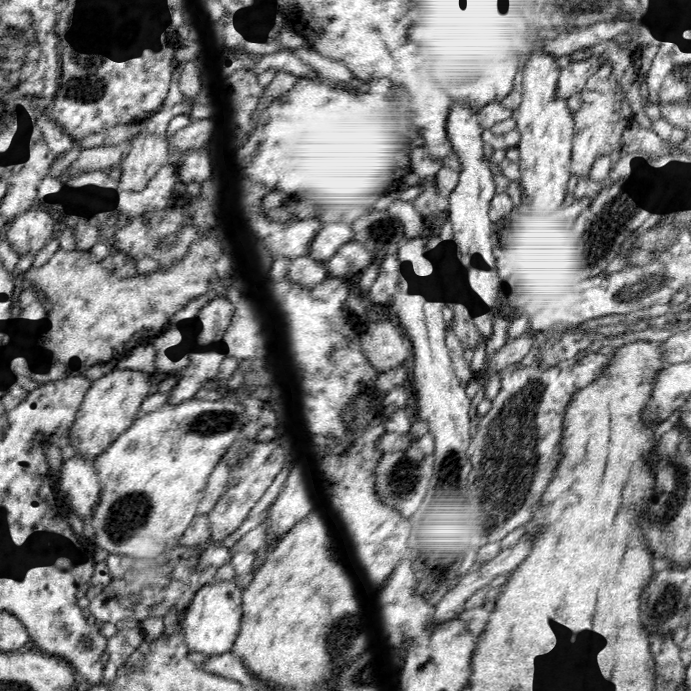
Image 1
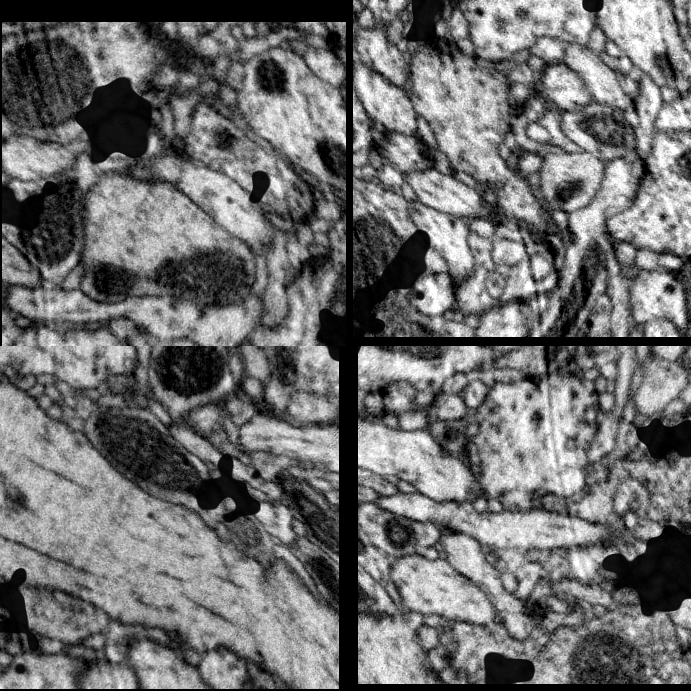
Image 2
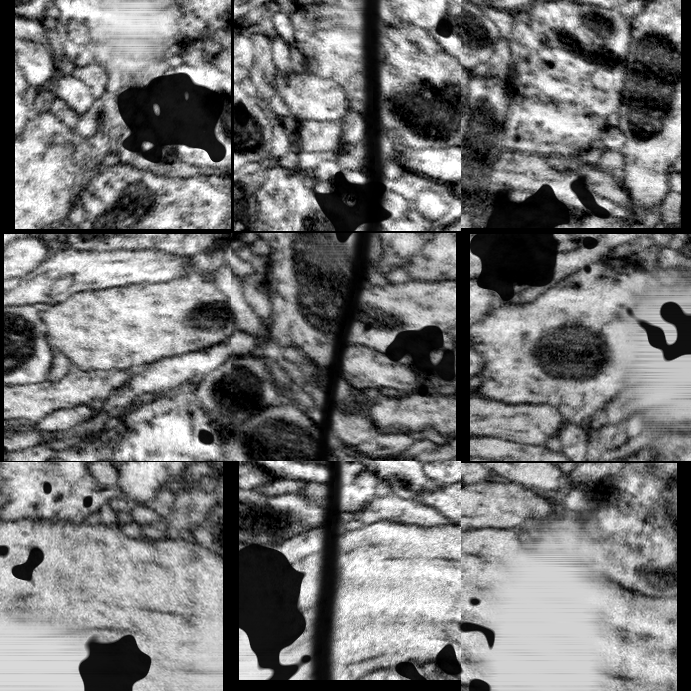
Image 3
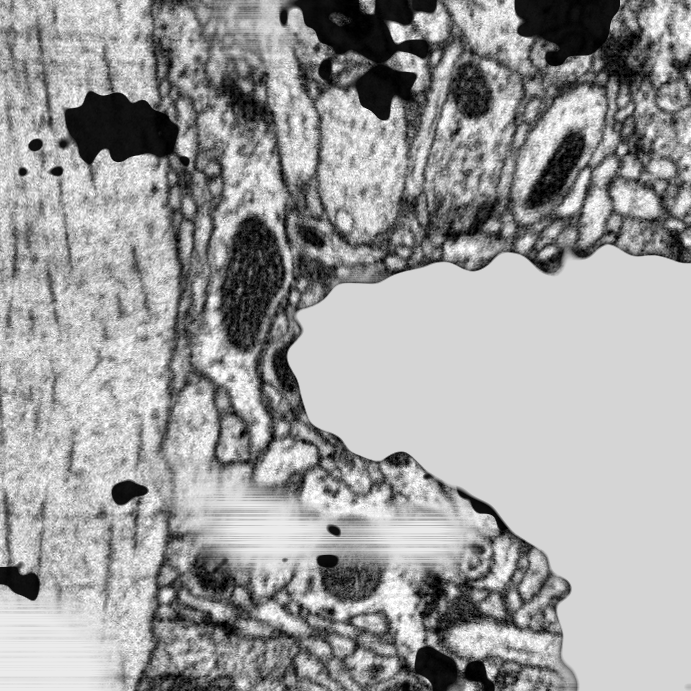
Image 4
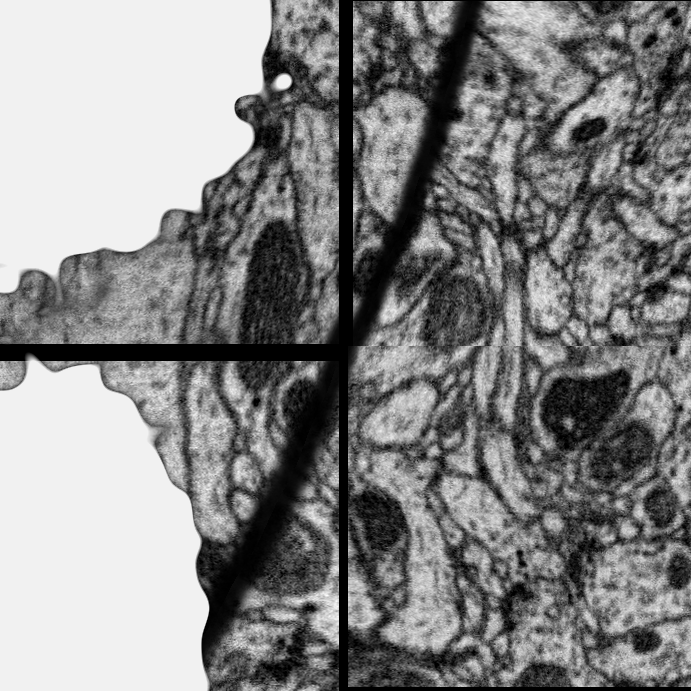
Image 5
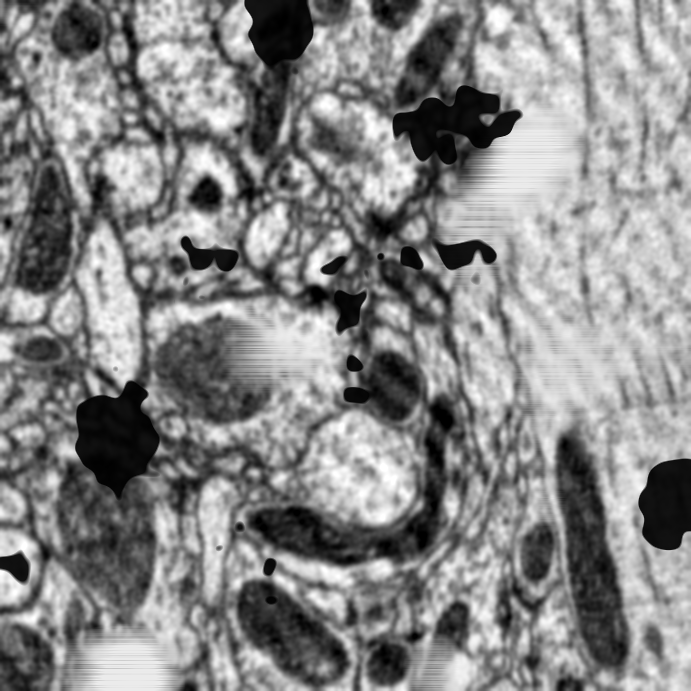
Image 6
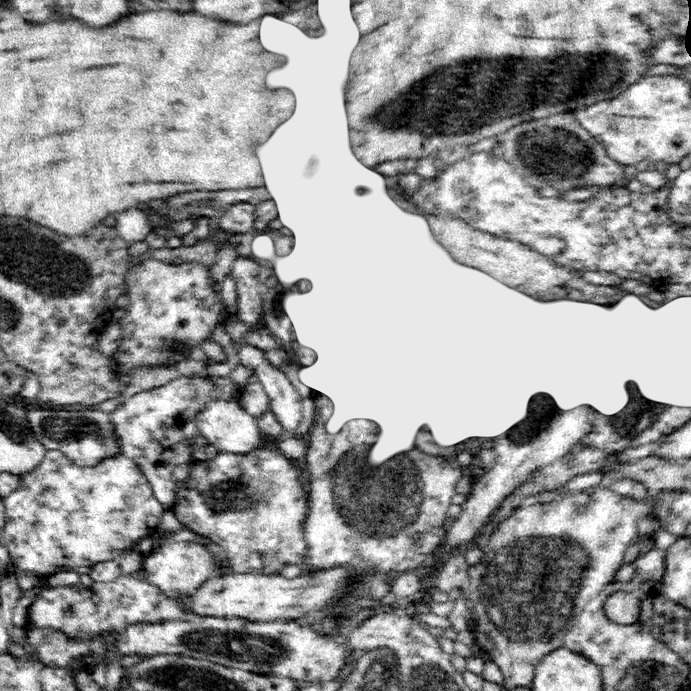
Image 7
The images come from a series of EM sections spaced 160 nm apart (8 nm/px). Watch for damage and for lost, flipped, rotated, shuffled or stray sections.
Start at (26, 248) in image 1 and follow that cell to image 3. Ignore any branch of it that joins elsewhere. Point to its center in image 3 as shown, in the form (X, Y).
(419, 3)

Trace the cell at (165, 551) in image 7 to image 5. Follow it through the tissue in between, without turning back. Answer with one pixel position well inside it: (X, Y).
(475, 507)

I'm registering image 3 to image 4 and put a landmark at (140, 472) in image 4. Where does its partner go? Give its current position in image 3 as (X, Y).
(444, 527)

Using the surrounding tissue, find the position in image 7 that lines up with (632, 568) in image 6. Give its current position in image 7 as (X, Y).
(565, 32)

